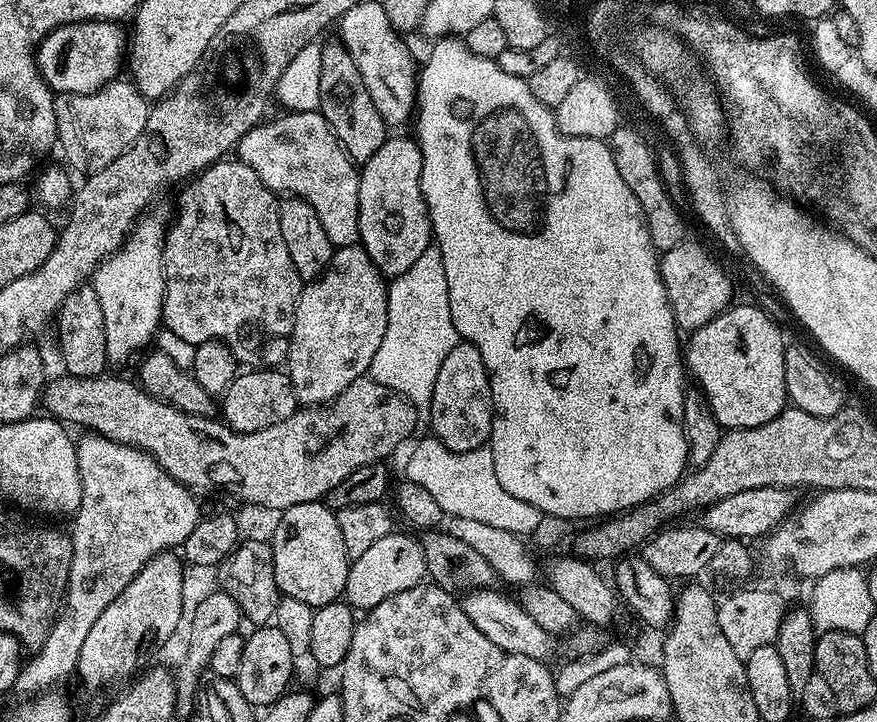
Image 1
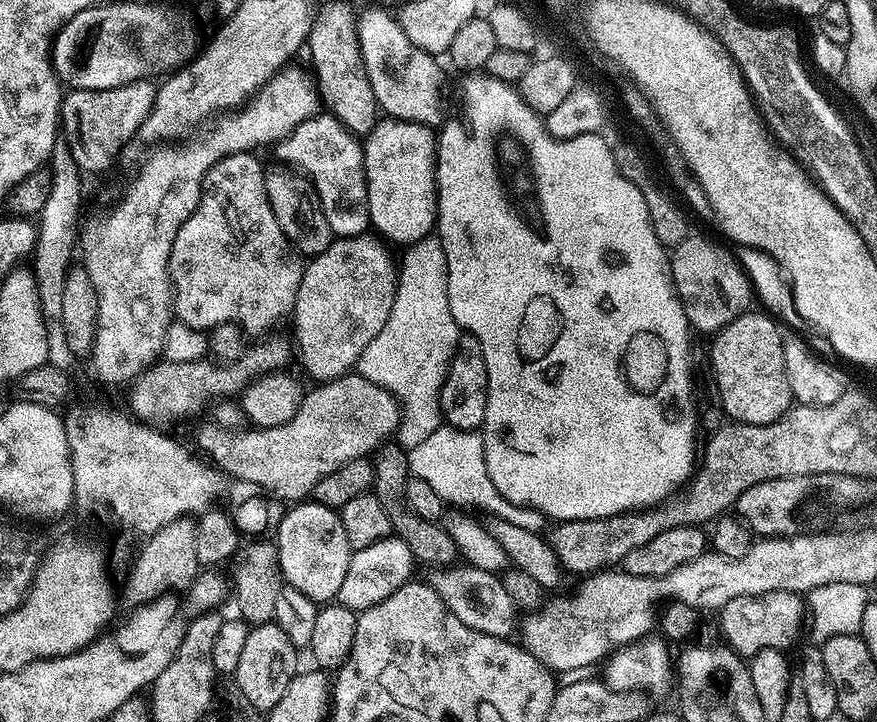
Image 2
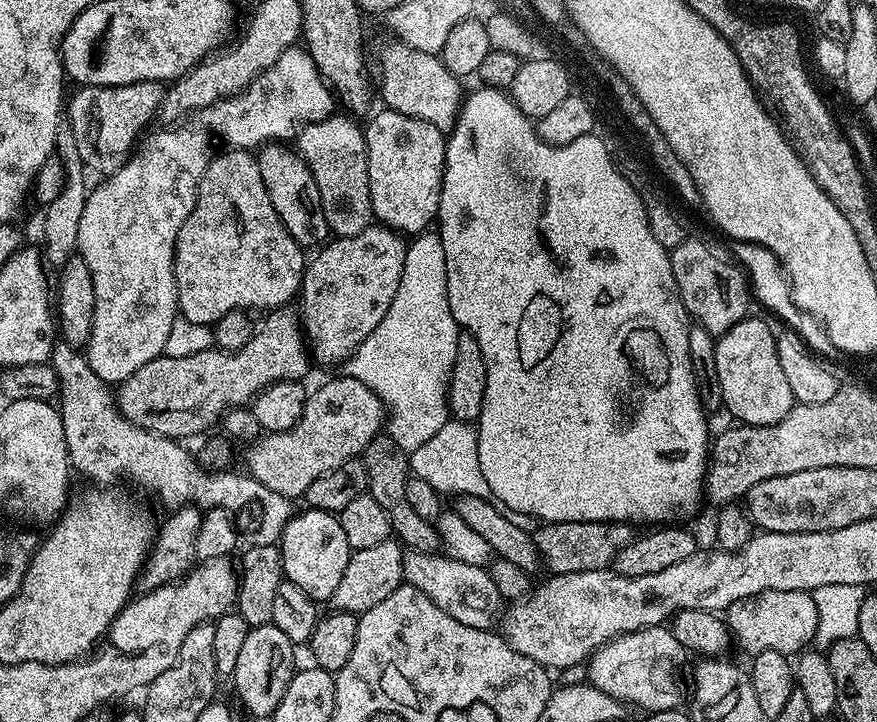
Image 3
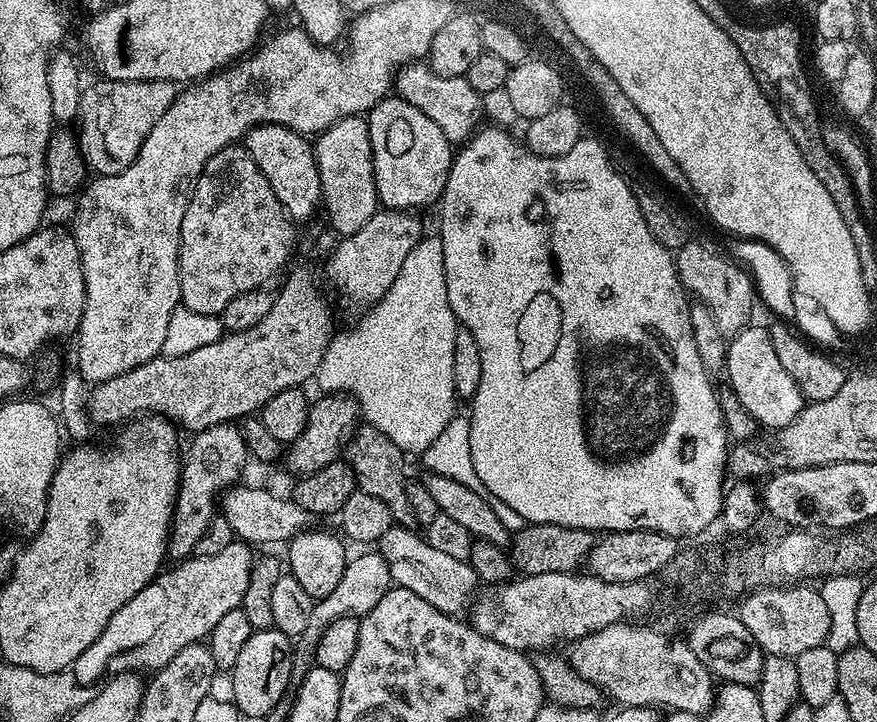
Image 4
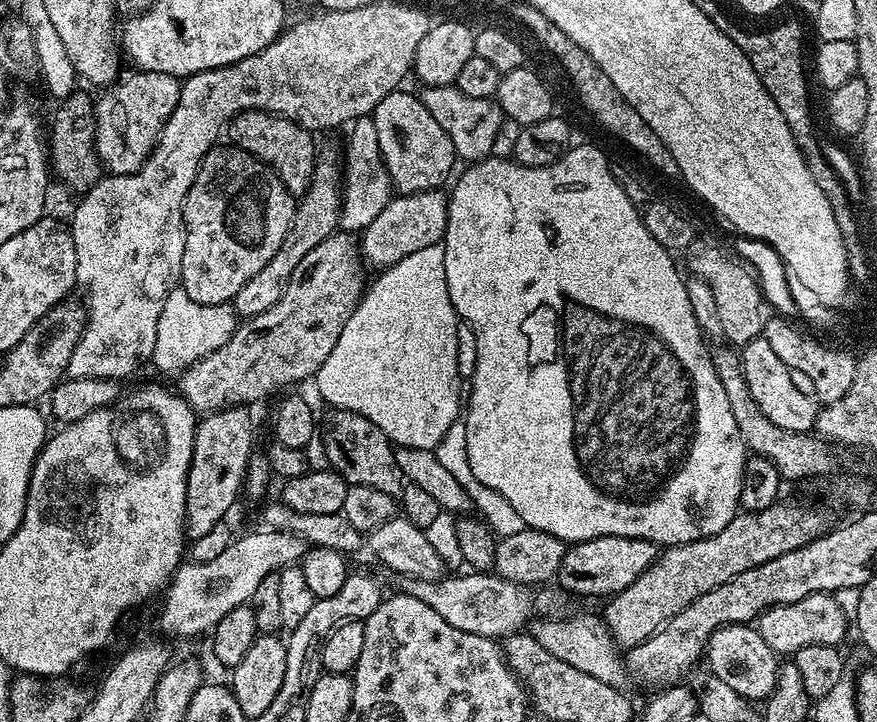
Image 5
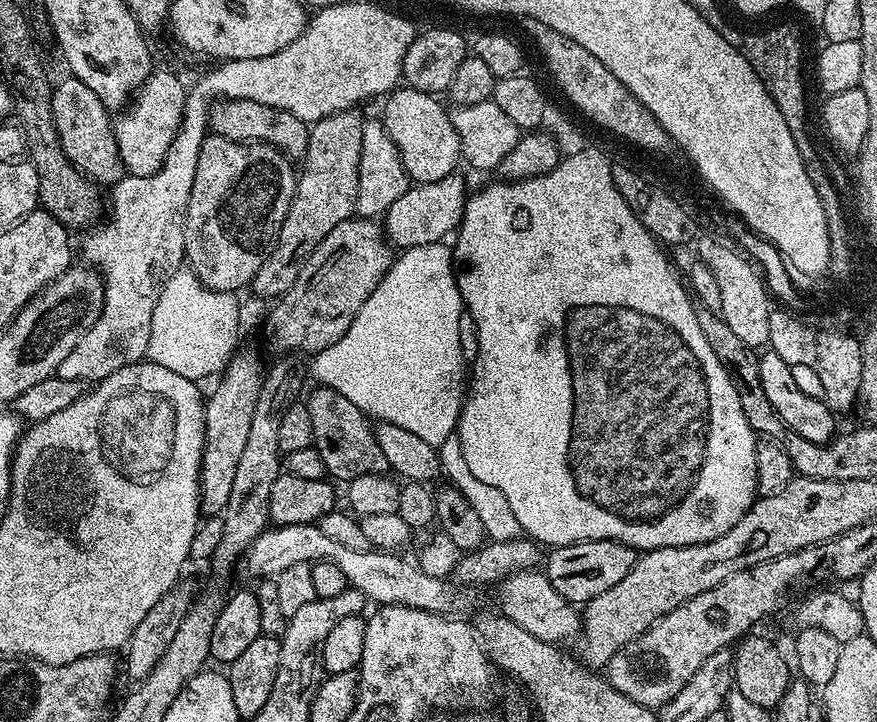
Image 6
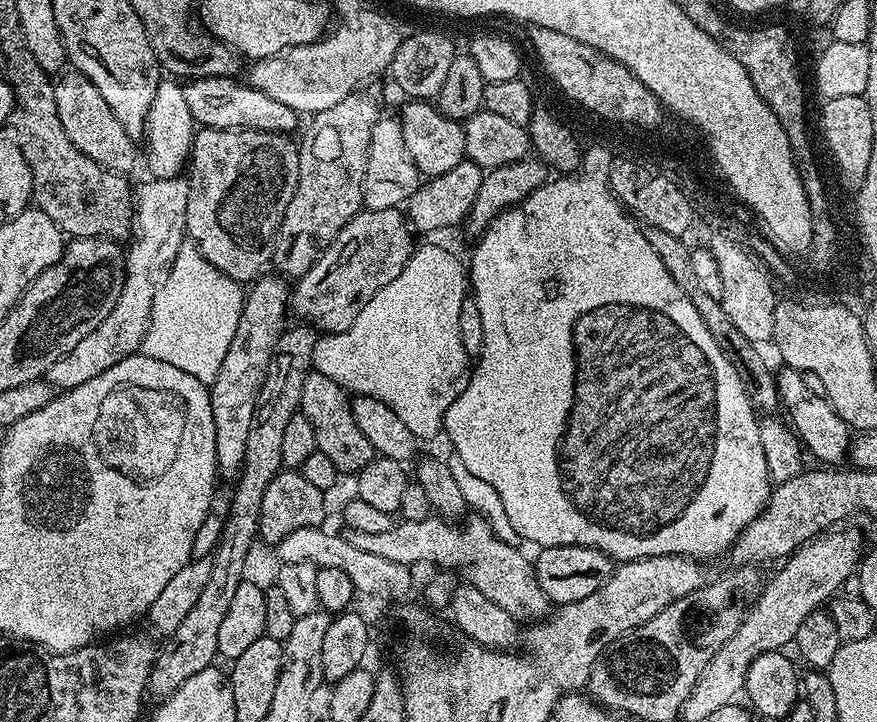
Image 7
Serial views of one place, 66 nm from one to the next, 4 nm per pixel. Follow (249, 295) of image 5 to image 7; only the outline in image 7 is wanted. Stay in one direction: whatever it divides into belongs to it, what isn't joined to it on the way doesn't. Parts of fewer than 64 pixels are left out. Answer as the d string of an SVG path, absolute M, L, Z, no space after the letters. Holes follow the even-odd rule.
M357 90L351 92L346 98L342 98L342 102L338 102L335 106L330 106L330 110L322 110L315 113L311 117L312 120L308 124L308 129L304 132L304 137L299 137L298 147L300 153L298 154L298 186L294 190L294 198L290 198L290 206L286 206L284 216L280 219L280 226L276 230L274 237L274 245L276 249L273 250L272 256L270 252L270 260L276 263L275 271L284 278L299 278L305 276L310 270L310 266L314 266L314 262L320 257L324 249L328 247L328 243L337 236L342 230L342 226L346 226L346 222L350 222L350 218L354 218L356 213L364 208L364 179L366 178L366 162L370 158L370 138L374 134L374 126L382 119L382 112L380 112L380 104L371 96L370 93L364 92L368 90Z

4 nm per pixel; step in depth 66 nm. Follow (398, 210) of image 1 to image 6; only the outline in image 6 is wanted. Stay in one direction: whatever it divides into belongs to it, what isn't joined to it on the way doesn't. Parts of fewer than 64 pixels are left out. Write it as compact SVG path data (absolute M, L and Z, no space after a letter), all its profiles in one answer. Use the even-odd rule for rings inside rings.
M400 86L387 93L383 101L382 119L386 134L390 134L402 158L402 166L409 181L417 184L438 182L438 178L453 175L457 171L456 163L459 165L462 160L458 134L452 125L451 115L436 100L439 99L433 93Z

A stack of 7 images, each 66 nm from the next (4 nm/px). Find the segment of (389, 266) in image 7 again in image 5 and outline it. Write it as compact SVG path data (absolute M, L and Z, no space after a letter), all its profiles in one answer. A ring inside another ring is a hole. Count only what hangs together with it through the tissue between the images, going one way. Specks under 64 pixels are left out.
M337 230L318 242L318 246L314 246L314 250L310 250L310 254L306 254L306 258L298 262L294 274L290 274L286 294L282 294L282 298L278 298L278 302L270 306L270 310L245 319L234 330L226 346L214 350L214 354L206 354L206 358L194 362L179 373L178 391L184 401L193 412L207 414L220 408L252 406L255 400L264 400L287 384L296 384L299 380L311 381L322 362L330 358L330 350L334 350L338 337L342 335L342 326L350 322L350 314L354 314L354 310L360 305L360 298L366 291L364 268L366 269L366 261L355 235Z

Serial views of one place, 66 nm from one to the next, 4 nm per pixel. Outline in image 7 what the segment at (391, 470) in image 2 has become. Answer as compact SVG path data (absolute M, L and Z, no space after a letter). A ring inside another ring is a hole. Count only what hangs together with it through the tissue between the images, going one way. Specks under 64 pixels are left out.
M315 370L309 372L302 386L298 412L305 416L310 426L314 426L316 451L326 454L340 474L360 472L370 461L376 459L378 453L372 449L370 442L366 442L366 434L358 430L358 422L354 422L349 393L339 388L330 378L326 378L326 374Z

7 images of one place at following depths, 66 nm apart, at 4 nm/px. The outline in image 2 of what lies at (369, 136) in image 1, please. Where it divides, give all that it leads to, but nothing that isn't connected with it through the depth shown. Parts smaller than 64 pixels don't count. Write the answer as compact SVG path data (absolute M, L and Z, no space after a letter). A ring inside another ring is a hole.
M336 2L319 9L308 35L306 52L312 55L312 68L316 71L314 83L319 99L327 111L353 136L367 137L378 123L378 105L374 98L374 86L366 74L362 52L356 34L358 16L348 4Z

